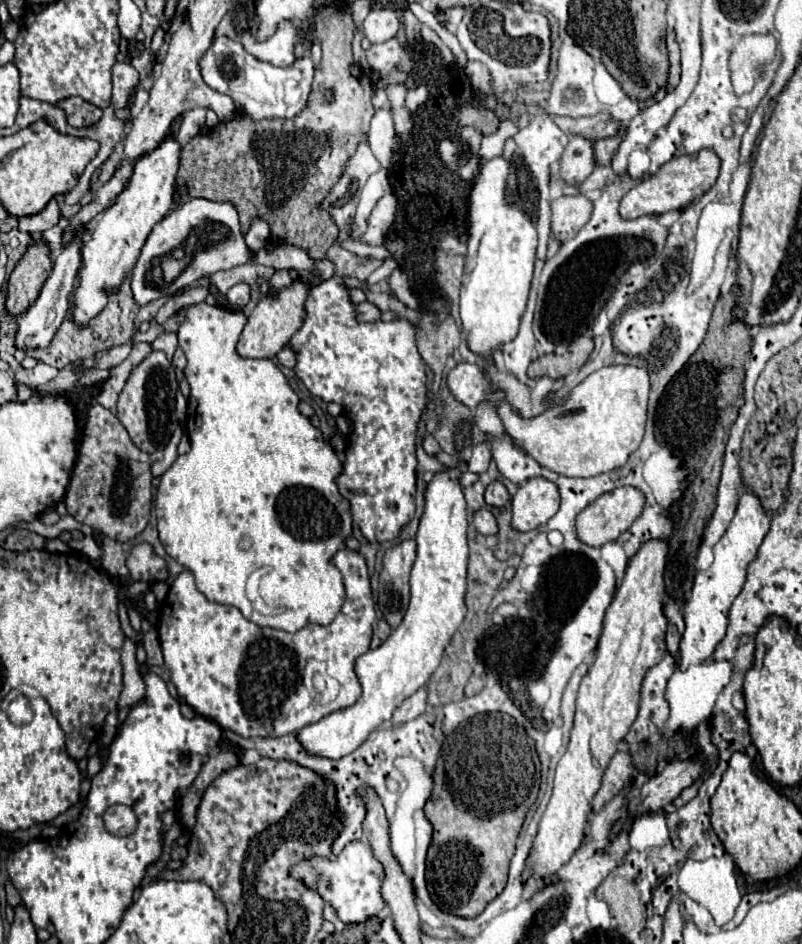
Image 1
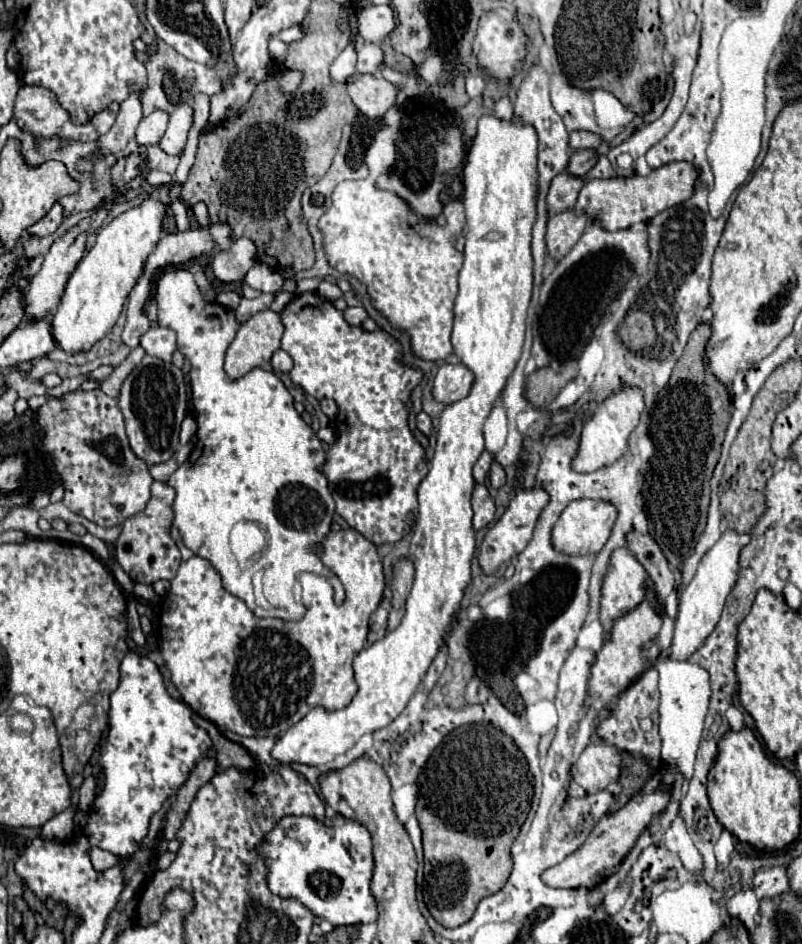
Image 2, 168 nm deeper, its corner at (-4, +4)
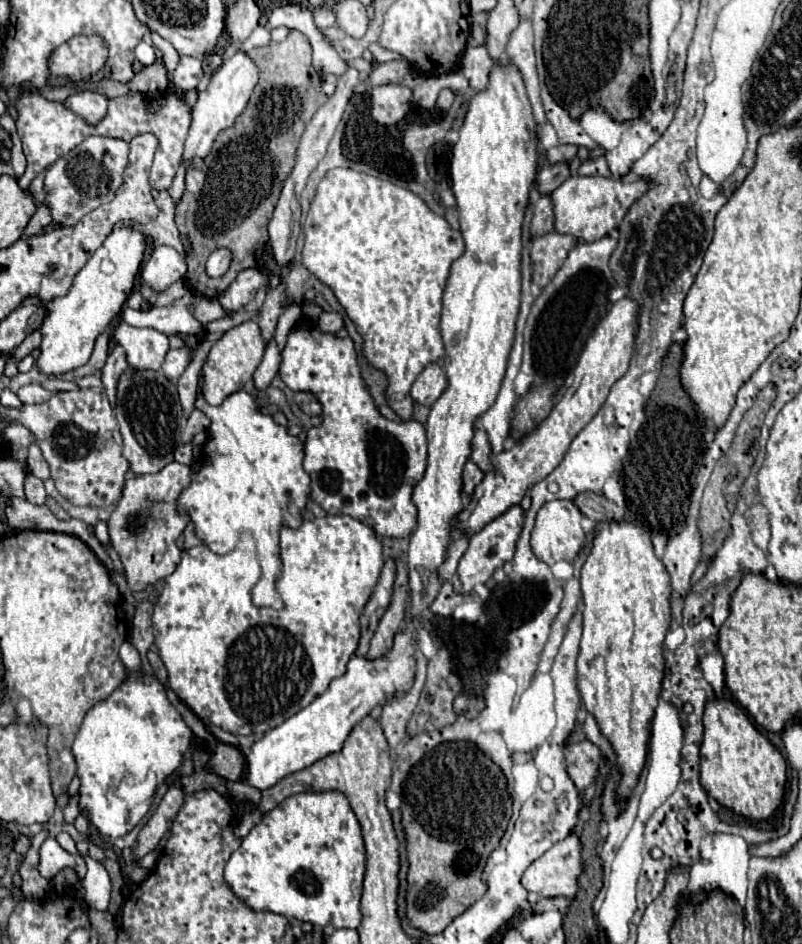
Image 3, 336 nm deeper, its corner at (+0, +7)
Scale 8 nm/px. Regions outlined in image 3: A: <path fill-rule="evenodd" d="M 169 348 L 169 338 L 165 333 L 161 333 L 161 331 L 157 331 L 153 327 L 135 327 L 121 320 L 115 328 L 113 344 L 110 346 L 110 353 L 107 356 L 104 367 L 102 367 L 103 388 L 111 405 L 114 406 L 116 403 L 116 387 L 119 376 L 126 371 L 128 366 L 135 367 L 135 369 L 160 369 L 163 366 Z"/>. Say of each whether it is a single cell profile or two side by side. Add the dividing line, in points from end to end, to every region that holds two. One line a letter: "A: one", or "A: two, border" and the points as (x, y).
A: two, border (113, 342), (118, 342), (124, 349), (129, 365)

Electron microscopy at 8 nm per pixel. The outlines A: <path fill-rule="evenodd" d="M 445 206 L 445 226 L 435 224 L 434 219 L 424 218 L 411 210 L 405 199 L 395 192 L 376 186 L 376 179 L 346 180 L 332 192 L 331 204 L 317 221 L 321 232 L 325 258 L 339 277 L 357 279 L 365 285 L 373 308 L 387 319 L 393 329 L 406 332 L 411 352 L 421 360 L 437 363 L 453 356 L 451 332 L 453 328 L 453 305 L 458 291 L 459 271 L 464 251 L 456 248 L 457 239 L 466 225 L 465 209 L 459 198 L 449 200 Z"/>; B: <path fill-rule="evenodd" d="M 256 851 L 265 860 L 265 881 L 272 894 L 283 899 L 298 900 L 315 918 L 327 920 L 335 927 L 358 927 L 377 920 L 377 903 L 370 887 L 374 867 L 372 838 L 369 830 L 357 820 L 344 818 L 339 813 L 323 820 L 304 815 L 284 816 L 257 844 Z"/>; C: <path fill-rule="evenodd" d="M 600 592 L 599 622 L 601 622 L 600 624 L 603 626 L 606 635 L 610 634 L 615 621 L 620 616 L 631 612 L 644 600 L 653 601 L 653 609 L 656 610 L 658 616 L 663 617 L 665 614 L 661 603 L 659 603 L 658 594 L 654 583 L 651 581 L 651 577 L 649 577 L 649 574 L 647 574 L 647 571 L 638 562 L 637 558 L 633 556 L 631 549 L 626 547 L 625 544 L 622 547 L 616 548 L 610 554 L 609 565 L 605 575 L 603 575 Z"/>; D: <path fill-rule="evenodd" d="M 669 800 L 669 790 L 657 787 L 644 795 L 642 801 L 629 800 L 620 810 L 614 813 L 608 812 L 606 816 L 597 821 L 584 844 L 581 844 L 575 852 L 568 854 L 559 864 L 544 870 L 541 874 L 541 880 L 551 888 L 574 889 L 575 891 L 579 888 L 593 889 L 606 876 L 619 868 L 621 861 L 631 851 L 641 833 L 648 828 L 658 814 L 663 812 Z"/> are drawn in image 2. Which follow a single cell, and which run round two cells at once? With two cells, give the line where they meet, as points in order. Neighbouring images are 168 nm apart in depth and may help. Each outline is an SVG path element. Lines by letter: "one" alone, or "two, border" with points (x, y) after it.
A: one
B: one
C: one
D: one

